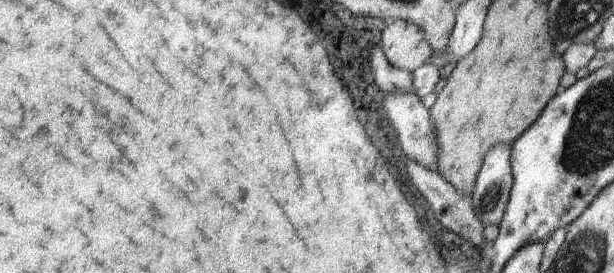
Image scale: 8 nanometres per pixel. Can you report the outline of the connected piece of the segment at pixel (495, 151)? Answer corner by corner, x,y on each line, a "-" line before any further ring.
495,144
483,156
471,198
471,210
484,227
499,226
511,189
510,146

